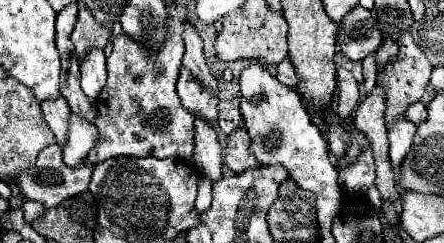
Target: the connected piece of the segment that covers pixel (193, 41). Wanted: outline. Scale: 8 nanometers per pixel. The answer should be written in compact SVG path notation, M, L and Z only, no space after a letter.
M193 25L185 27L183 33L185 39L185 55L183 55L183 67L189 69L197 81L203 83L203 87L207 87L207 91L211 91L213 95L219 93L217 87L217 79L211 75L209 67L205 65L205 57L203 57L203 39L199 37L197 29Z

